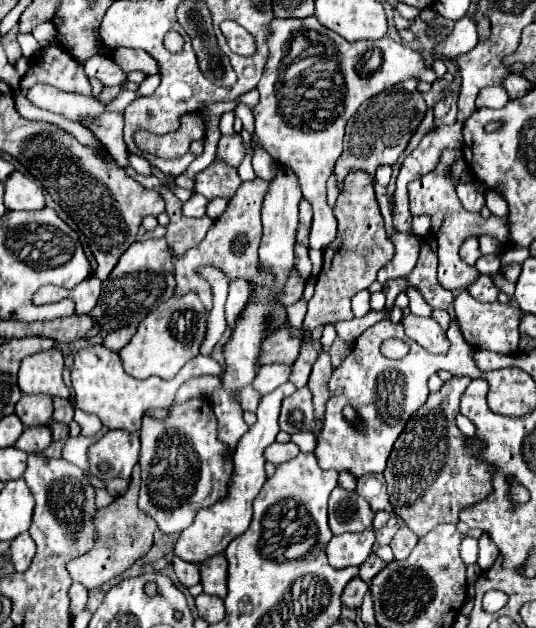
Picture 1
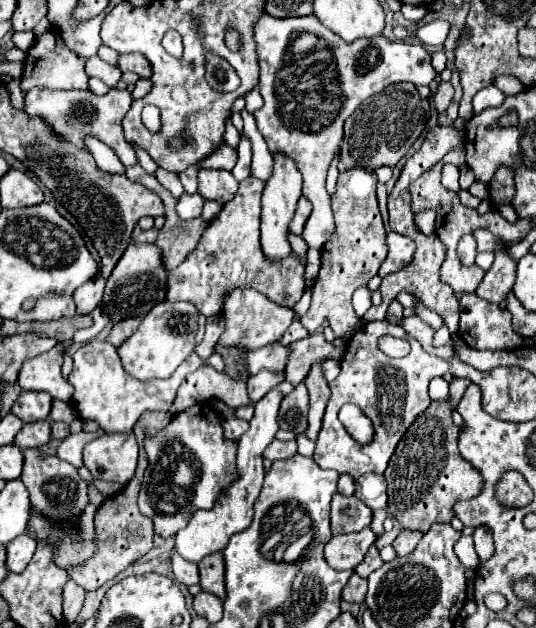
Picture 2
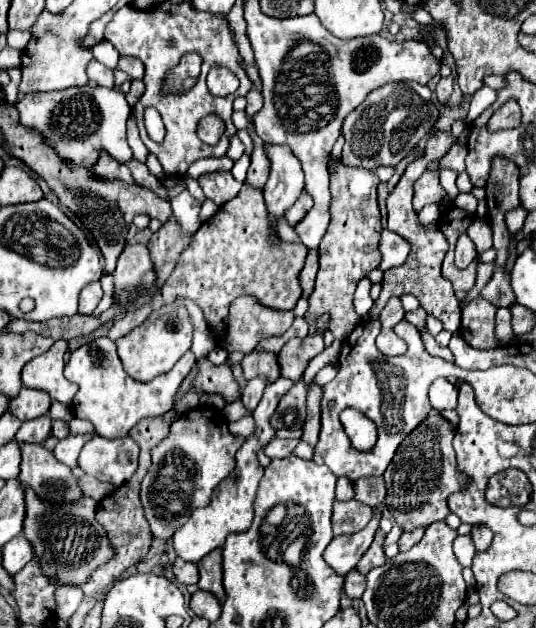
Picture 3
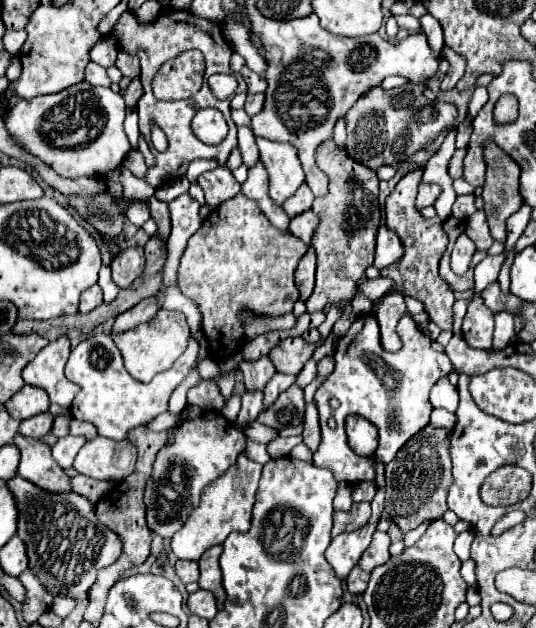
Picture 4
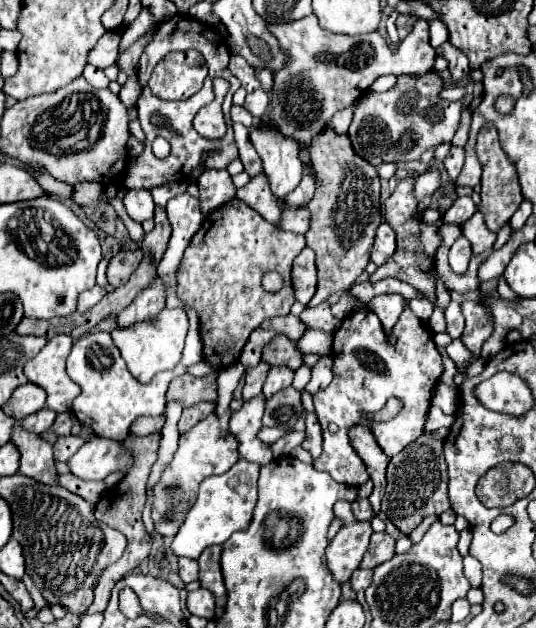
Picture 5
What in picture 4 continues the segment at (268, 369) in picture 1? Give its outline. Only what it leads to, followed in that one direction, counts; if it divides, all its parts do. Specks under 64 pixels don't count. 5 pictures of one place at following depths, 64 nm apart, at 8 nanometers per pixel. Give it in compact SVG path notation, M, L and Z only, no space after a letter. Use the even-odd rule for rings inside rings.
M246 392L242 396L242 410L234 422L238 430L244 430L246 424L254 422L264 412L264 396L262 392Z

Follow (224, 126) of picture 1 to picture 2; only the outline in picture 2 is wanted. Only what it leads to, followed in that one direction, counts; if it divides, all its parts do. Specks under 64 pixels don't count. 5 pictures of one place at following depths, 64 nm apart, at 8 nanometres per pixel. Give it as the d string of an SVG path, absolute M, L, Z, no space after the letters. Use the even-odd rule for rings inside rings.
M228 122L228 126L226 126L224 140L226 140L226 144L228 144L230 148L238 150L238 144L240 144L240 132L238 132L238 130L232 126L232 122Z

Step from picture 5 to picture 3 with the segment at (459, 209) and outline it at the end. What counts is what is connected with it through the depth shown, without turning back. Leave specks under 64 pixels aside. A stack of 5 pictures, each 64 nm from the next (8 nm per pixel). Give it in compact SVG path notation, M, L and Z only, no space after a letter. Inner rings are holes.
M458 194L456 200L454 200L454 204L456 204L456 208L460 208L460 210L464 210L468 214L474 214L478 200L474 198L474 194Z

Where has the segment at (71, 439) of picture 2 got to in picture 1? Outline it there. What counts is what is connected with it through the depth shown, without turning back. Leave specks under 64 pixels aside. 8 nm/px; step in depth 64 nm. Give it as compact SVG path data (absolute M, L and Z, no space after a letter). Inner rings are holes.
M70 436L64 444L64 450L62 450L62 458L76 464L78 468L86 470L88 472L88 456L86 456L86 450L90 444L94 444L98 440L98 436Z

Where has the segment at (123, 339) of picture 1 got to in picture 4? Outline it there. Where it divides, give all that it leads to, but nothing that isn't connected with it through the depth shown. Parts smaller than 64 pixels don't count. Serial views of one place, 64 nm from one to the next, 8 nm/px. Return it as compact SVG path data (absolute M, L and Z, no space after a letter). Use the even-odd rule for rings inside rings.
M156 296L144 298L142 302L132 306L124 314L116 316L112 332L126 332L126 330L130 330L130 328L134 328L134 326L138 326L142 322L148 322L148 320L152 320L152 316L156 316L158 310L160 310L160 306L158 306L158 298Z

